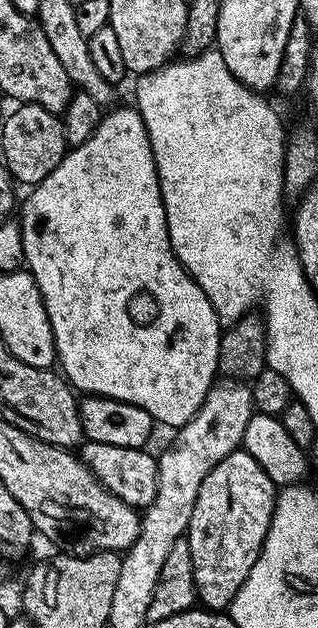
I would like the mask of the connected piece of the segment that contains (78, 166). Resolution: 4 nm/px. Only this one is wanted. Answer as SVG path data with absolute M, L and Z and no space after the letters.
M111 109L103 113L100 124L84 144L67 149L62 162L56 164L44 181L29 191L30 199L23 201L20 206L22 218L22 239L24 240L24 256L30 275L36 280L36 284L42 293L44 308L48 312L48 320L52 324L52 336L58 353L56 362L61 373L75 391L89 396L99 394L102 398L120 400L128 404L136 404L136 408L144 408L148 416L152 416L155 423L173 428L181 428L196 416L196 412L204 404L206 393L215 385L218 374L218 345L221 342L220 323L208 296L196 284L196 280L180 264L180 260L174 254L174 249L168 236L168 224L166 223L166 209L160 192L160 180L156 160L152 152L152 144L148 140L148 128L144 120L138 115L137 109L130 110Z

